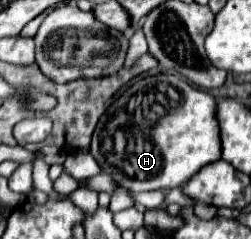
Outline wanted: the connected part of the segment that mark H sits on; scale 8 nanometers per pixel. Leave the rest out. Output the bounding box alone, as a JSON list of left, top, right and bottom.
[90,74,220,192]

